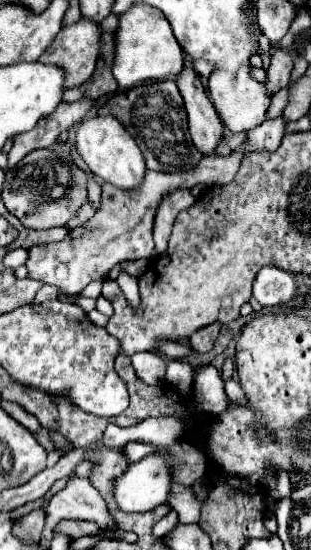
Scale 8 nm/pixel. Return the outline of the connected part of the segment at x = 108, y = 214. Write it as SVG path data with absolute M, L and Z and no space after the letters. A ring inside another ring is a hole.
M241 146L231 152L231 156L203 156L197 168L183 174L163 174L147 170L145 180L135 190L119 190L117 186L103 184L101 206L95 216L79 228L69 230L67 238L61 242L41 244L29 248L27 270L29 278L41 280L45 284L53 284L69 294L79 294L93 280L107 280L107 274L125 260L149 258L153 244L153 218L161 198L175 188L193 188L195 184L223 186L229 184L241 164L243 150Z

